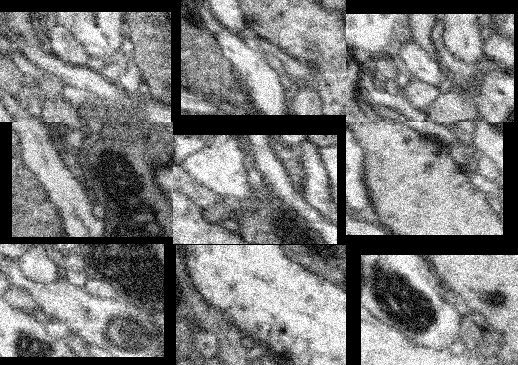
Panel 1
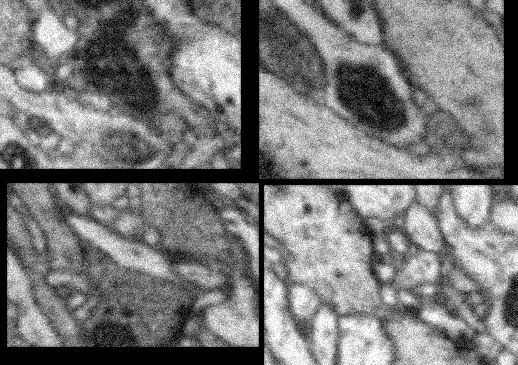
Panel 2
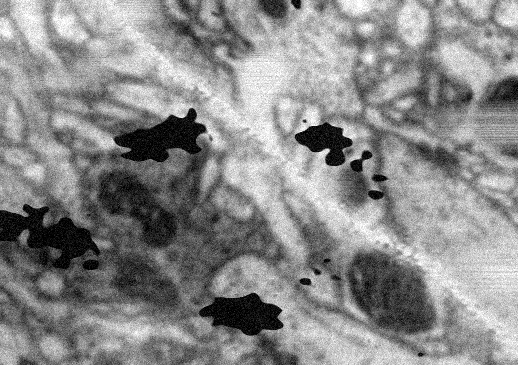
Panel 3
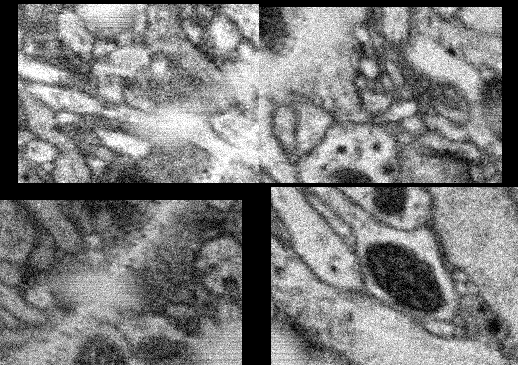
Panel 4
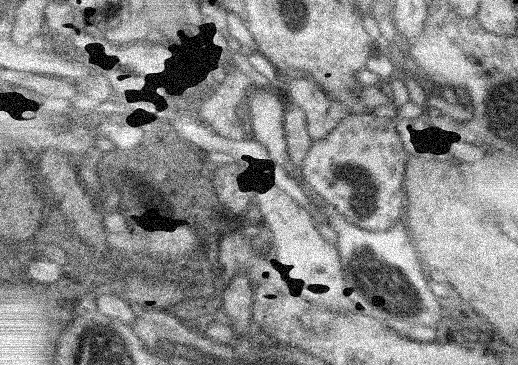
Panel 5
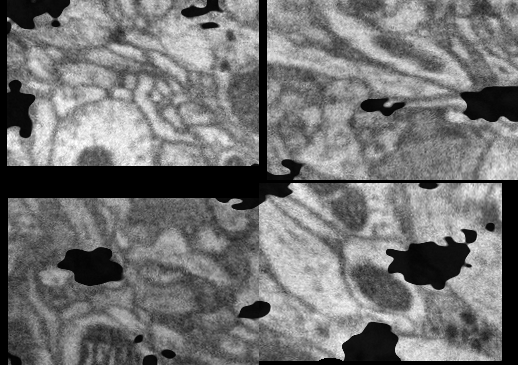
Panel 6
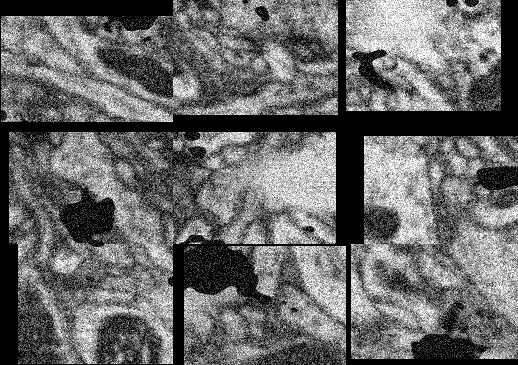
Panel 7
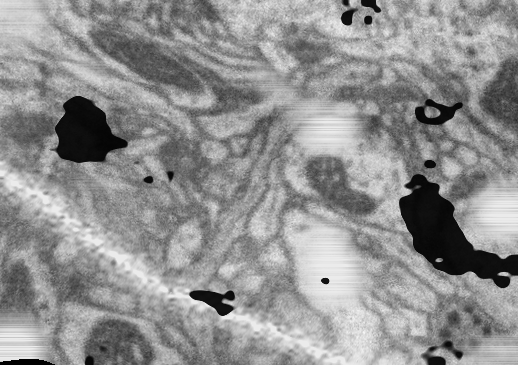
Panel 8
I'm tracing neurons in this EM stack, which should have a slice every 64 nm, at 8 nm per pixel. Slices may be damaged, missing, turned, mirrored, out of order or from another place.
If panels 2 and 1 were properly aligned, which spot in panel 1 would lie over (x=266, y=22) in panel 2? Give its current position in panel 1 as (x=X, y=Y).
(x=272, y=221)

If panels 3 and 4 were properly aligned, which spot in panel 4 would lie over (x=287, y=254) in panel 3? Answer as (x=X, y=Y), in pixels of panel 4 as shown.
(x=299, y=231)

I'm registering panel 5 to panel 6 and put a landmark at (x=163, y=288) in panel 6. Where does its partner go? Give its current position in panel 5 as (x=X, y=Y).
(x=162, y=276)

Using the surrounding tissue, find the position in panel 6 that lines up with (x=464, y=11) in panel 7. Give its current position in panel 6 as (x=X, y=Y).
(x=231, y=11)

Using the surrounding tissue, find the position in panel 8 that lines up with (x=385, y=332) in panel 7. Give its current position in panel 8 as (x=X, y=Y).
(x=374, y=331)

